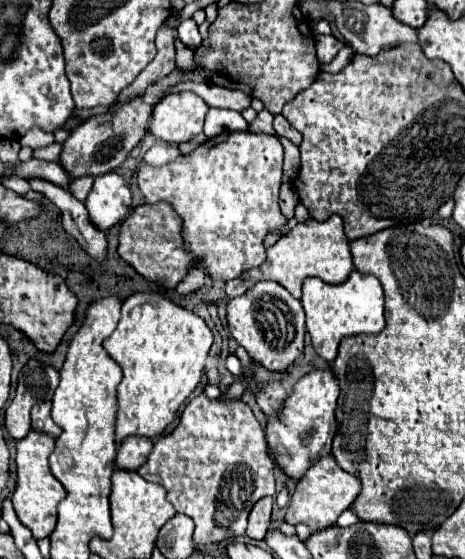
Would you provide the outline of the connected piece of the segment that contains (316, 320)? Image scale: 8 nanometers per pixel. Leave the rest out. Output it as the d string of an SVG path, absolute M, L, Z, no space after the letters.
M353 270L351 276L341 284L325 284L319 278L307 278L303 282L301 304L305 308L307 332L311 334L313 348L327 362L335 360L341 338L355 334L377 334L385 328L383 290L373 274L361 274L359 270Z

